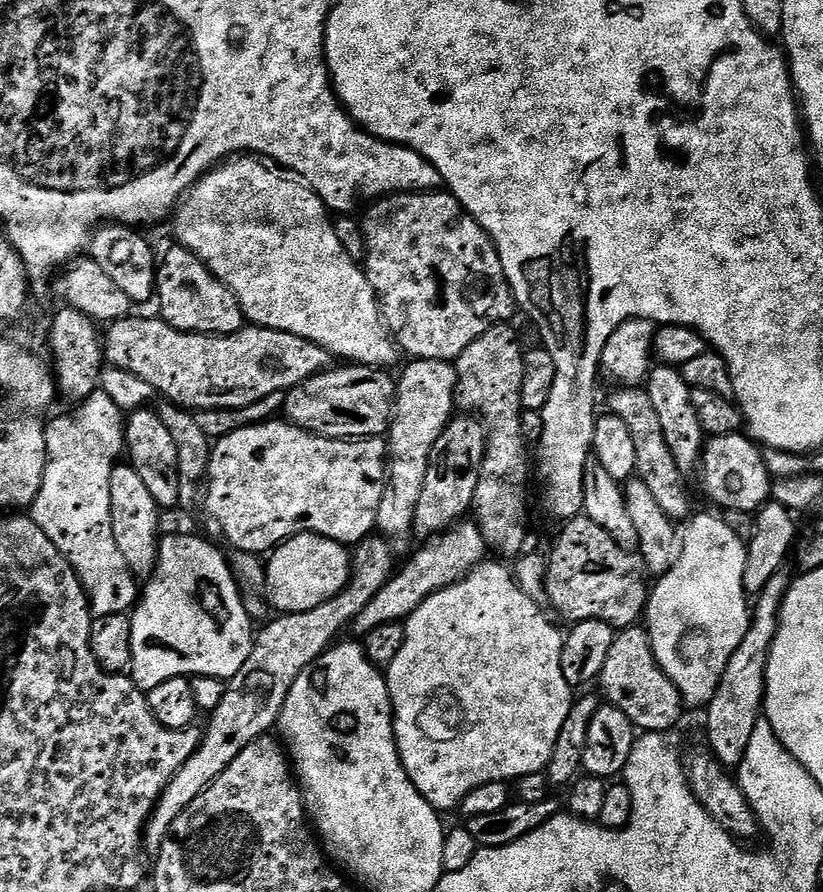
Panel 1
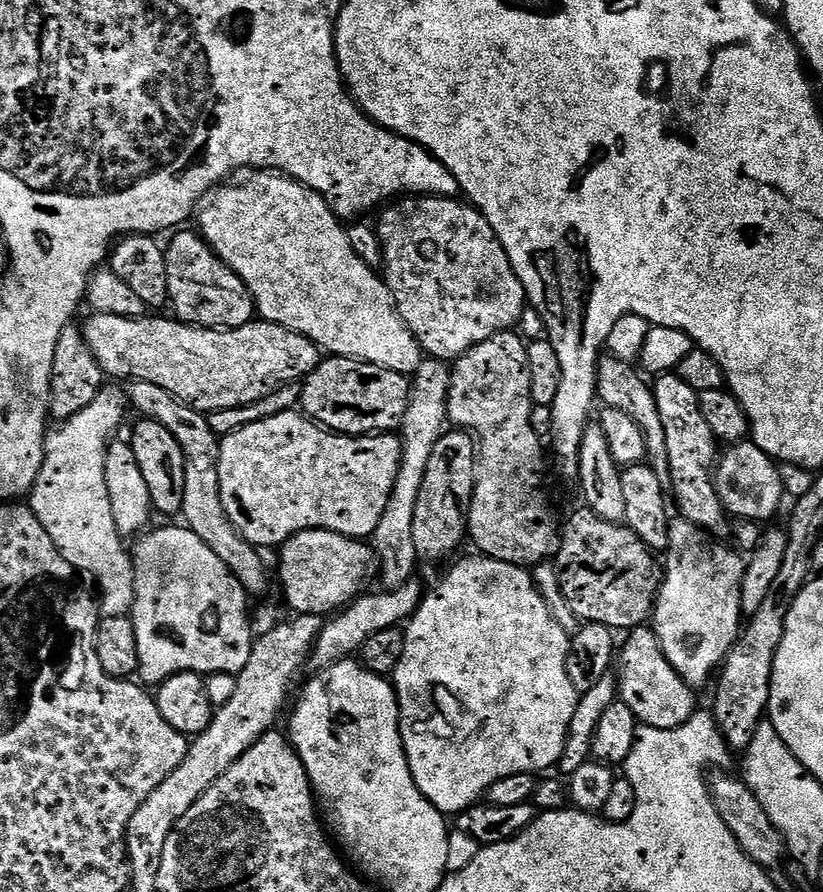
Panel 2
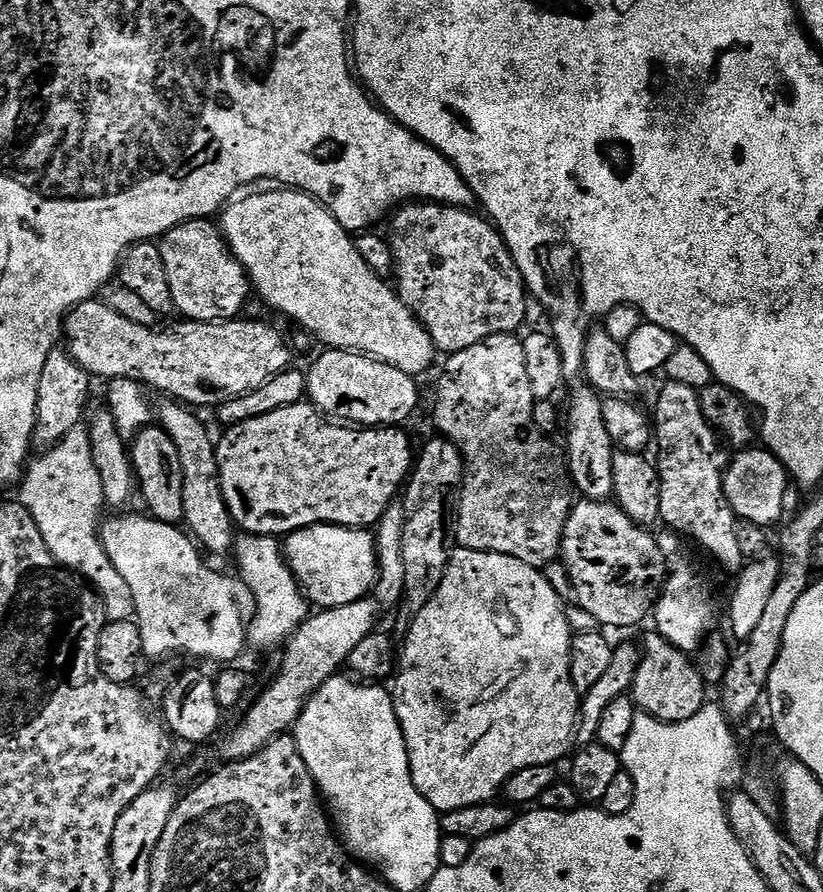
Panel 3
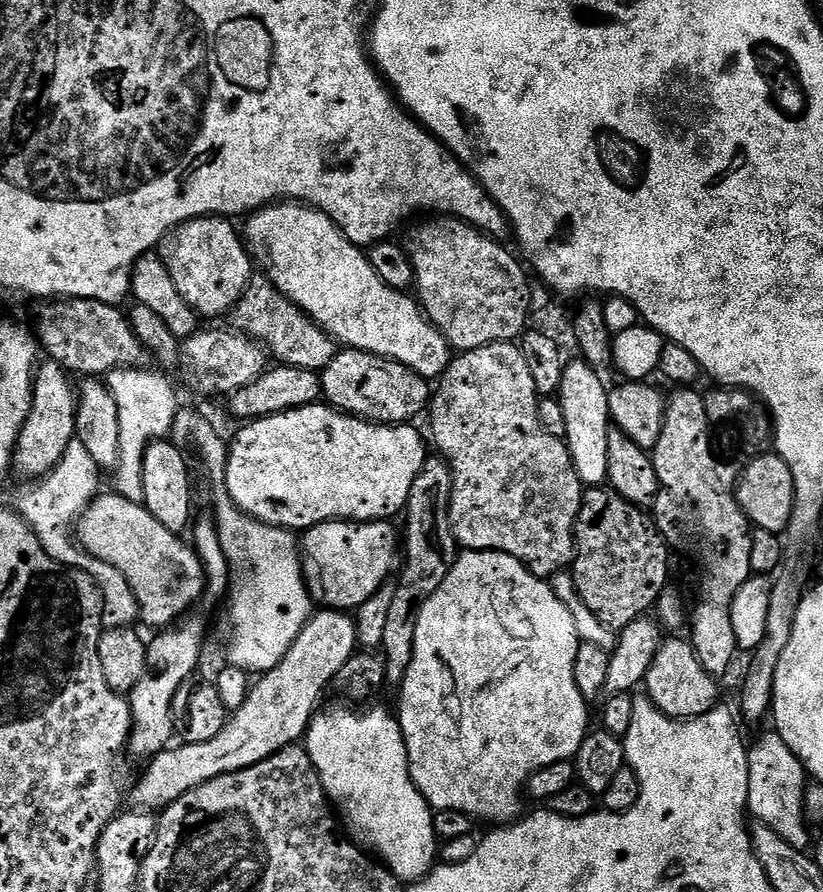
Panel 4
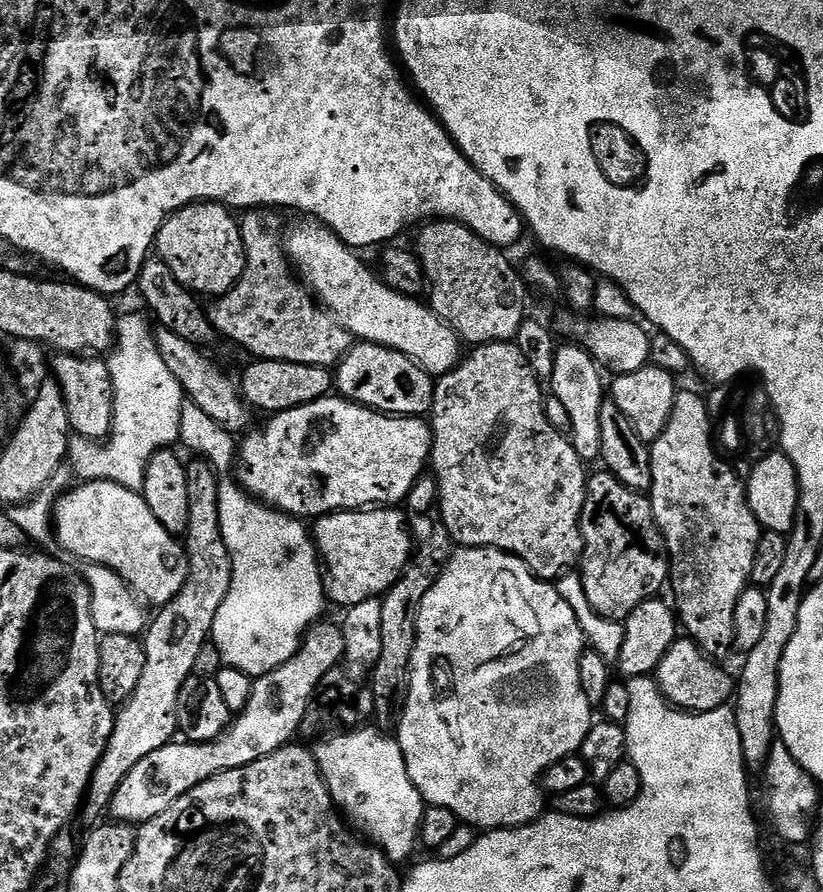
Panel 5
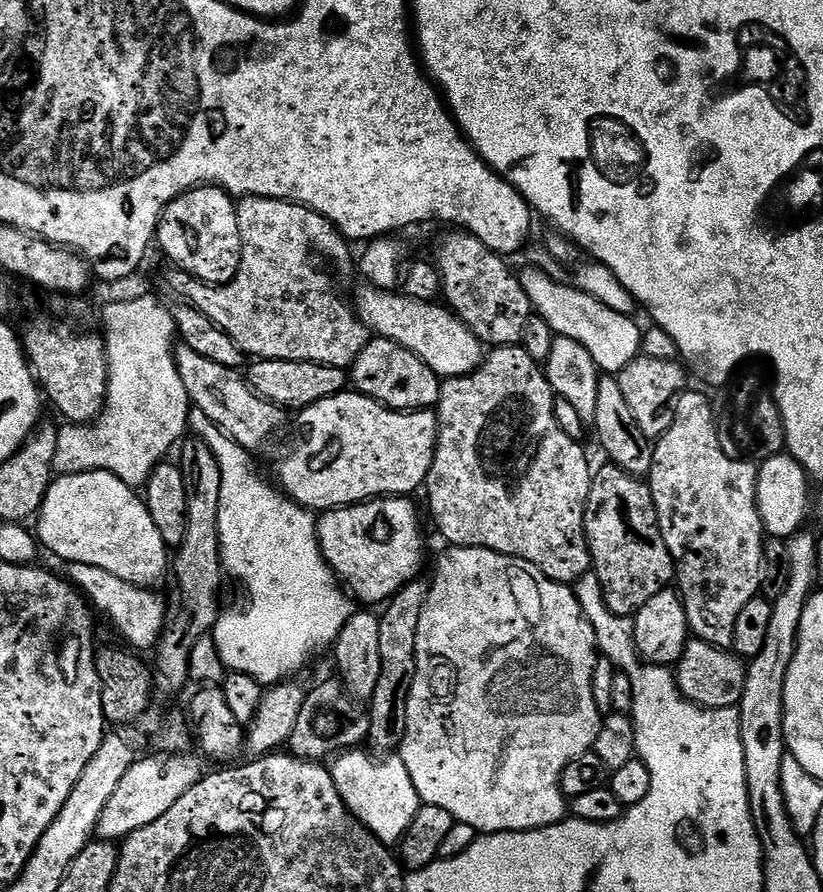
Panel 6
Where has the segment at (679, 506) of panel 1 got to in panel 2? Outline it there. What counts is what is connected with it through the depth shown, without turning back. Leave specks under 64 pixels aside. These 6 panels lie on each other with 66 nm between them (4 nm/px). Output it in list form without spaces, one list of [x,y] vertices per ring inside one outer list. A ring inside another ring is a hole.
[[[611,354],[603,355],[596,368],[597,399],[605,407],[622,410],[642,430],[647,448],[647,463],[658,475],[659,481],[666,486],[671,483],[669,455],[666,449],[666,432],[663,429],[661,414],[658,413],[657,398],[651,385],[647,385],[642,380],[643,375],[633,368],[635,367],[627,360],[620,360]]]

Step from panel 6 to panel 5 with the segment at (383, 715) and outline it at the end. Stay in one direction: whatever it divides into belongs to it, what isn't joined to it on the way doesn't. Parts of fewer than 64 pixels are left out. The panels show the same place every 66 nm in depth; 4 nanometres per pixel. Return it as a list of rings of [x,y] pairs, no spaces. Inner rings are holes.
[[[421,478],[416,481],[406,501],[406,519],[414,541],[414,551],[398,582],[394,582],[394,586],[382,597],[382,654],[370,669],[374,724],[380,730],[395,729],[404,715],[412,673],[412,655],[418,634],[418,610],[422,606],[422,598],[426,598],[430,586],[438,582],[442,569],[447,566],[454,551],[454,541],[446,530],[440,509],[440,486],[435,479]]]

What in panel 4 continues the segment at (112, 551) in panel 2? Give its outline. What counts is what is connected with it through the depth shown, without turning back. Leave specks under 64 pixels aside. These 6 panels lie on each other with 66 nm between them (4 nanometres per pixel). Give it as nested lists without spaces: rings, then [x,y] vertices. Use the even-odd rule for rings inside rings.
[[[80,439],[70,442],[66,452],[58,464],[47,475],[43,476],[30,490],[26,491],[18,500],[16,510],[20,516],[35,530],[36,536],[43,544],[43,548],[56,561],[67,565],[81,567],[94,575],[97,587],[102,597],[101,625],[107,628],[131,627],[138,618],[136,596],[129,588],[126,578],[116,567],[109,563],[97,560],[95,557],[83,556],[83,553],[74,548],[75,541],[71,540],[70,532],[75,529],[81,514],[95,500],[98,489],[100,469],[92,459],[86,446]],[[84,558],[83,561],[80,561]]]

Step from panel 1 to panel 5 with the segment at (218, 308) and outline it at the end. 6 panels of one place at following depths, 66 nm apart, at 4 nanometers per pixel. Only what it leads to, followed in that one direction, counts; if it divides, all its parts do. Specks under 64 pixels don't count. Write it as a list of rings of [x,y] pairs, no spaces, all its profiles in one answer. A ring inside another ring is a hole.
[[[211,202],[188,204],[186,207],[173,212],[161,226],[159,234],[156,235],[155,255],[164,260],[166,266],[170,266],[177,282],[197,297],[225,296],[242,278],[244,273],[244,240],[240,237],[237,217],[234,218],[231,215],[235,216],[223,204]]]

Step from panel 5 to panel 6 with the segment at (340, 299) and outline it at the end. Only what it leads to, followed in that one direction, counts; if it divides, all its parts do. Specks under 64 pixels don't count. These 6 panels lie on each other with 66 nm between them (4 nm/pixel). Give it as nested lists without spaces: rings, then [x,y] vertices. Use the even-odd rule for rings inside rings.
[[[364,286],[358,296],[358,302],[356,301],[357,315],[360,321],[377,337],[398,342],[406,350],[418,354],[418,358],[422,358],[422,362],[426,362],[426,366],[430,366],[430,370],[434,370],[436,375],[441,378],[465,376],[480,367],[482,363],[482,351],[480,352],[482,342],[457,318],[455,312],[439,303],[427,304],[426,302],[412,300],[409,296],[403,294],[395,296],[396,294],[392,290]]]

